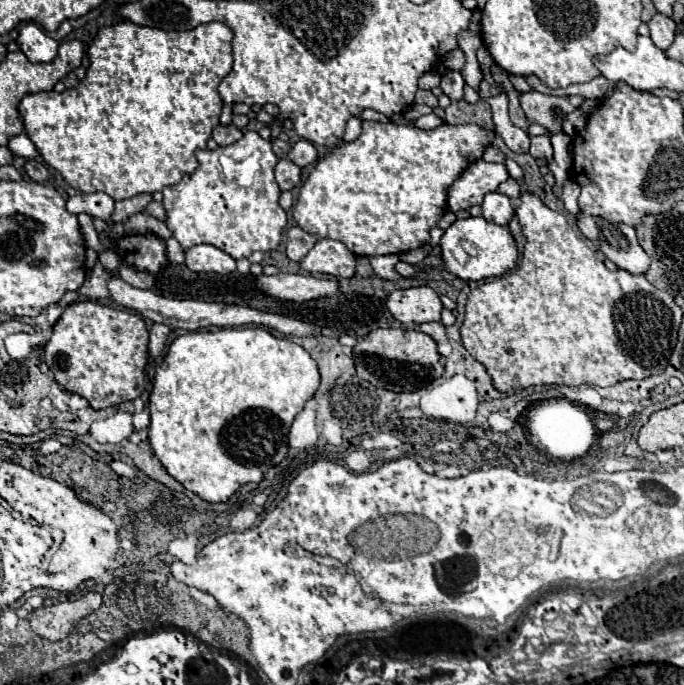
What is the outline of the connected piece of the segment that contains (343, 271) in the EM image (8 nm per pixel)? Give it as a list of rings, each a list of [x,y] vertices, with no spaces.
[[[318,240],[300,266],[310,274],[330,274],[334,278],[352,278],[356,272],[356,256],[338,240]]]

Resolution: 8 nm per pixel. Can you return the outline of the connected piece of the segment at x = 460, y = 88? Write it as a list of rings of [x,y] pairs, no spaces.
[[[448,72],[446,76],[442,76],[440,88],[444,90],[444,94],[450,100],[462,100],[464,98],[464,78],[460,72]]]

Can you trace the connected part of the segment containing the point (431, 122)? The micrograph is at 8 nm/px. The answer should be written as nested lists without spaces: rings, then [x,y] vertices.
[[[428,114],[428,116],[420,116],[414,124],[418,126],[418,128],[424,128],[424,130],[430,130],[430,128],[436,128],[436,126],[440,126],[444,120],[442,118],[438,118],[436,114]]]

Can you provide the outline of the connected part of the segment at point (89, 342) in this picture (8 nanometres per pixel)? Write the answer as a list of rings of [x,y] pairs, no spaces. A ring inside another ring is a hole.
[[[80,300],[70,304],[60,320],[52,328],[52,336],[44,346],[44,362],[54,374],[54,380],[66,390],[84,396],[92,408],[108,408],[116,406],[128,400],[138,398],[144,388],[144,368],[148,362],[148,330],[138,314],[130,314],[126,310],[116,310],[106,304],[100,304],[98,300]]]

